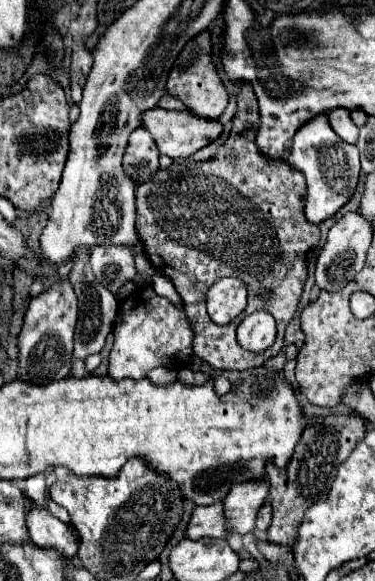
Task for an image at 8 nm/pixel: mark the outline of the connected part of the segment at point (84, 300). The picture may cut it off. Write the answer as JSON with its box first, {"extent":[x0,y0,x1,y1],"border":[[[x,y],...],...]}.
{"extent":[69,247,119,359],"border":[[[87,247],[75,251],[75,267],[69,275],[69,281],[75,287],[77,299],[79,299],[79,319],[77,319],[77,329],[75,329],[75,349],[73,349],[73,359],[87,359],[89,355],[101,353],[105,345],[105,337],[113,331],[113,323],[119,311],[119,303],[113,297],[109,289],[105,289],[93,275],[91,265],[89,265],[89,251]]]}

